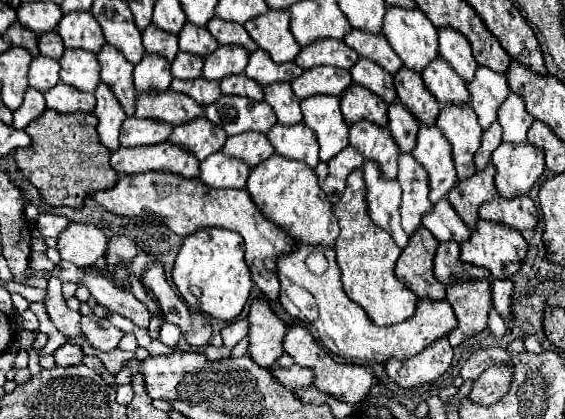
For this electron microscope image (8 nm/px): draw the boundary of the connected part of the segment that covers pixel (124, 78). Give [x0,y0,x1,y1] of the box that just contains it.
[97,45,137,117]

